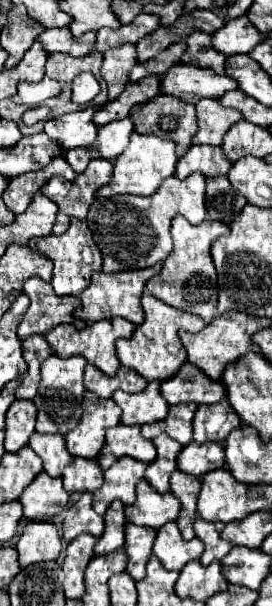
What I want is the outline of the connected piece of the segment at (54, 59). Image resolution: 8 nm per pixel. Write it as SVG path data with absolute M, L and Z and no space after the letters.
M93 52L93 54L83 56L83 58L73 58L69 54L51 54L47 58L47 72L45 74L49 78L55 78L55 80L61 80L63 84L67 84L69 80L73 80L77 74L81 74L85 70L93 72L97 82L101 84L101 92L91 104L95 104L95 102L103 104L103 102L107 102L107 84L105 84L105 80L99 74L101 62L103 62L101 52Z

